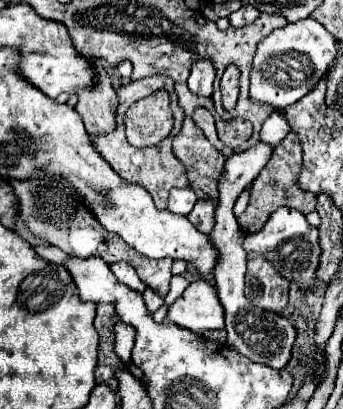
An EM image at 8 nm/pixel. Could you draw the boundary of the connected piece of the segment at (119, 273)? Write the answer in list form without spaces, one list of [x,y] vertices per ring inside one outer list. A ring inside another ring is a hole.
[[[110,263],[110,269],[112,269],[112,273],[116,275],[116,279],[120,283],[136,289],[138,293],[144,293],[146,285],[138,279],[138,275],[134,273],[134,267],[132,265],[128,265],[128,263]]]

